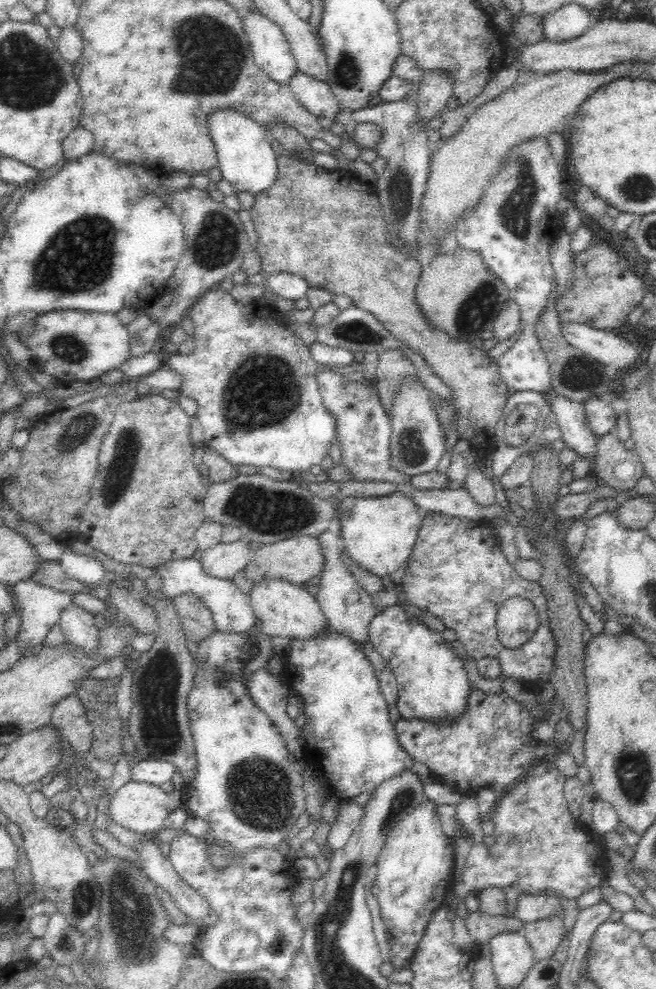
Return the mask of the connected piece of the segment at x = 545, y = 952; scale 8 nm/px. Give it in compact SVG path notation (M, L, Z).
M550 916L544 920L525 923L525 937L533 949L535 962L550 960L554 957L556 948L563 938L563 917Z

